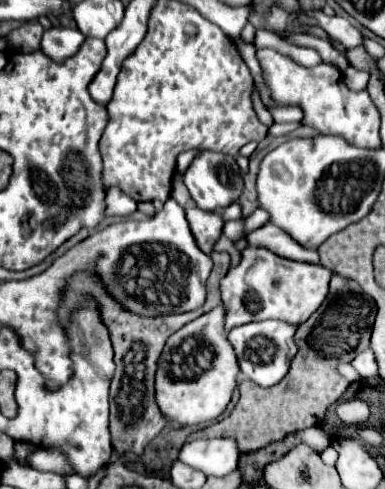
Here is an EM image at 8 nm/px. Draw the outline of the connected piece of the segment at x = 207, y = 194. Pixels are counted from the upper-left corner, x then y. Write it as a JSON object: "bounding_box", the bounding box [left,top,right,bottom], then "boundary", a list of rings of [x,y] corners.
{"bounding_box":[184,152,244,210],"boundary":[[[202,152],[192,166],[184,174],[184,184],[190,190],[192,200],[196,202],[198,208],[202,210],[216,210],[216,208],[226,208],[234,202],[238,202],[242,190],[244,190],[244,180],[240,174],[240,168],[232,156],[220,154],[220,152]]]}

